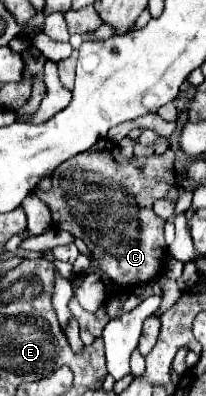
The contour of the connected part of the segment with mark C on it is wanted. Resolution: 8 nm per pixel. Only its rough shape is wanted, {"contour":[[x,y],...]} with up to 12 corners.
{"contour":[[105,138],[37,190],[121,292],[167,250],[153,202],[173,150],[125,160]]}

